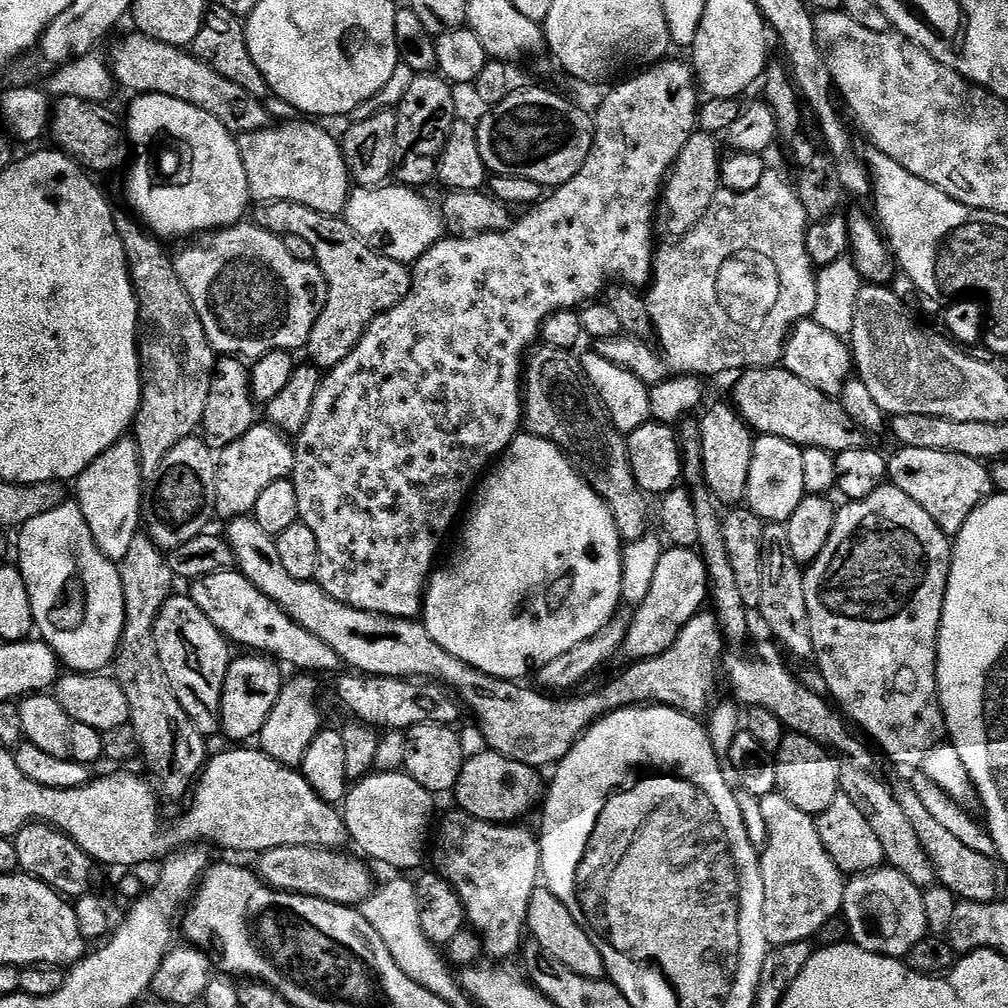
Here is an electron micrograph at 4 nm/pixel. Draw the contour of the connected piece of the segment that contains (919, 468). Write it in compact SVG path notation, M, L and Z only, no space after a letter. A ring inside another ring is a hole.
M897 447L897 452L887 457L886 476L894 487L902 490L937 522L944 522L947 516L957 512L957 517L964 517L977 504L989 495L990 472L981 461L950 454L942 450L918 450L917 448Z

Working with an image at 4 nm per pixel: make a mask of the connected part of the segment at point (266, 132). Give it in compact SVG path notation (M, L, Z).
M304 118L296 119L300 120L294 121L293 124L280 124L277 128L269 126L238 137L251 199L256 202L298 202L298 206L310 206L310 210L318 210L318 214L340 216L348 201L348 194L354 187L344 160L341 141L336 136L332 137L326 129L319 128L316 125L319 123L309 122Z

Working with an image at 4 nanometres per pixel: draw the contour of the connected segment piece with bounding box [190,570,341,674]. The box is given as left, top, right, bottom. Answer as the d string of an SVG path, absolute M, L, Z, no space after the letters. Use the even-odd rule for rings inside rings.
M227 570L210 573L206 577L198 577L191 581L190 595L193 602L218 626L218 630L233 645L241 644L241 649L251 650L256 654L267 654L275 658L281 665L293 664L296 670L305 670L310 674L320 672L335 673L341 667L338 654L322 642L322 638L314 638L310 630L298 626L286 610L282 610L254 582L250 582L238 570Z

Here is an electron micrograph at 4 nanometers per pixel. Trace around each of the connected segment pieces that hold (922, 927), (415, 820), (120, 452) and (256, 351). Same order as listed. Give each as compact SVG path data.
M881 866L870 872L853 875L844 886L844 904L842 920L848 923L851 943L856 944L867 952L877 952L883 956L907 957L908 951L919 940L925 939L928 932L928 912L924 909L924 896L921 889L906 874L902 874L894 867Z
M403 770L373 771L347 789L342 803L344 824L351 843L356 843L365 852L363 855L377 865L387 864L397 870L418 867L426 860L424 843L429 843L430 829L433 827L432 800L433 793L414 782L414 778Z
M127 439L120 440L114 447L108 448L105 452L96 459L93 464L85 470L80 477L78 477L78 485L80 489L77 490L76 496L74 496L75 503L80 505L82 514L86 518L86 526L90 526L90 534L94 534L94 542L98 546L98 550L102 550L102 554L106 554L106 558L110 558L114 561L122 561L126 558L126 550L130 550L130 542L134 542L134 538L141 531L142 528L142 488L140 492L140 479L142 479L142 473L140 470L140 452L135 446L130 446Z
M255 222L218 228L185 244L188 245L174 256L178 278L182 278L182 286L186 286L186 294L190 294L194 310L198 310L202 330L206 330L206 338L213 352L221 357L232 356L256 362L272 352L291 353L294 348L303 349L307 345L310 330L328 297L329 281L316 263L294 258L281 237L259 228Z

